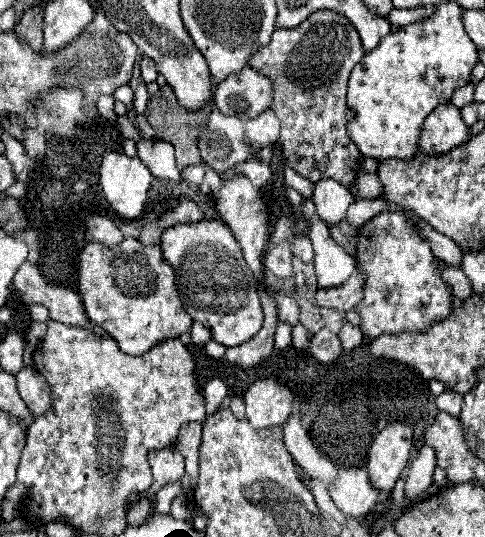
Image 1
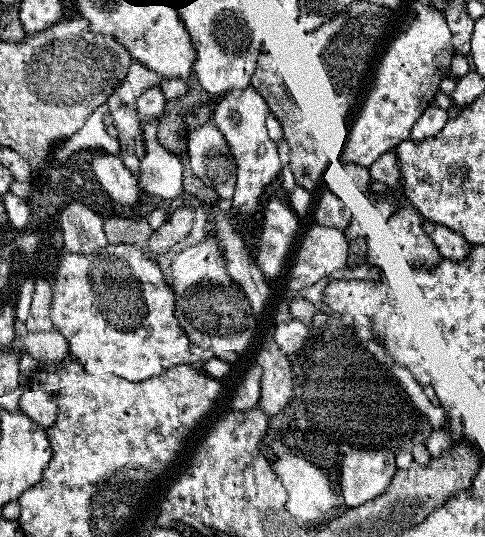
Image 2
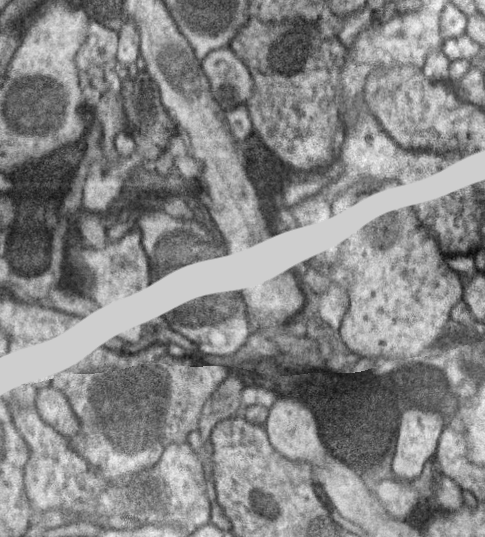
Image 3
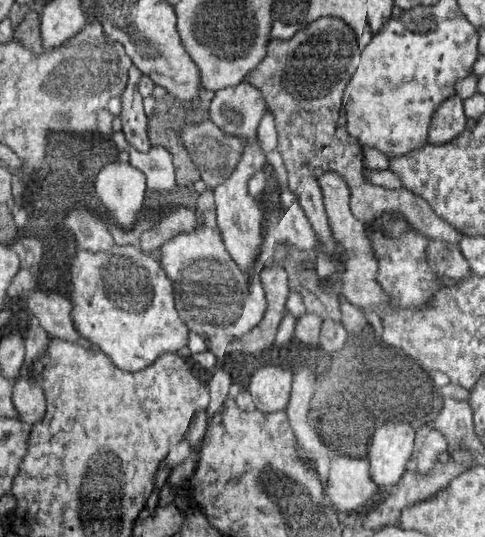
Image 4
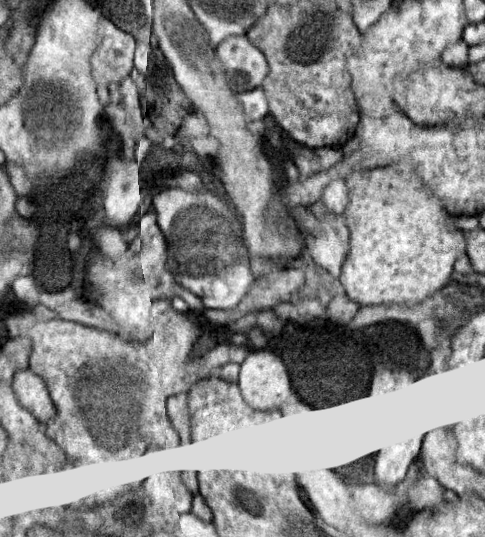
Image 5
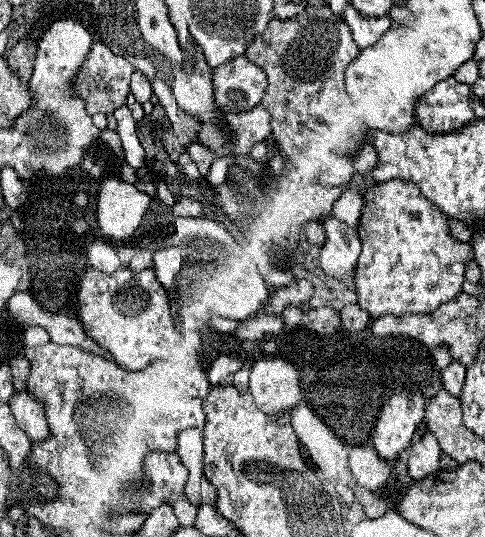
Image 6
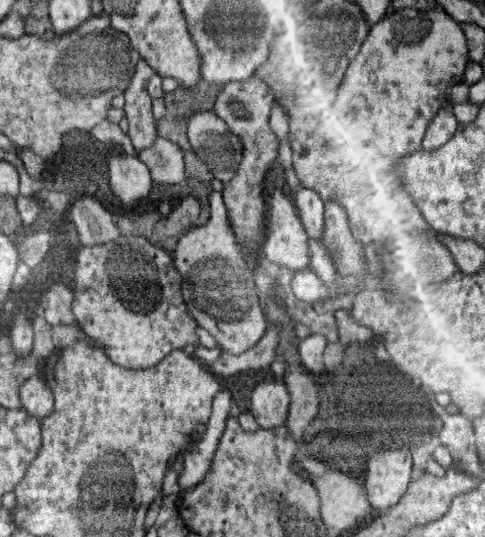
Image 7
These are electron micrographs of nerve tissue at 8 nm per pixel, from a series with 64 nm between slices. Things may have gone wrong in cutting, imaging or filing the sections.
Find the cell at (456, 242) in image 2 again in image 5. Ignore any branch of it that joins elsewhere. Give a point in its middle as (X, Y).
(481, 250)

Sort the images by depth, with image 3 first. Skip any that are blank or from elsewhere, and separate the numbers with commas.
3, 5, 6, 1, 4, 7, 2

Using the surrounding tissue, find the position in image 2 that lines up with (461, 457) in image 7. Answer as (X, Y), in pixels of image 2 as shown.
(449, 451)

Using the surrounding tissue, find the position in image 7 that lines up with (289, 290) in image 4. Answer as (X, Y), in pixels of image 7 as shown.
(289, 308)

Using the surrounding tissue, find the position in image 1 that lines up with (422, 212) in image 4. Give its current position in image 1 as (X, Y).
(418, 223)

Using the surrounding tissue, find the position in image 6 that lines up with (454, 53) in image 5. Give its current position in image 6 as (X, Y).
(466, 67)

